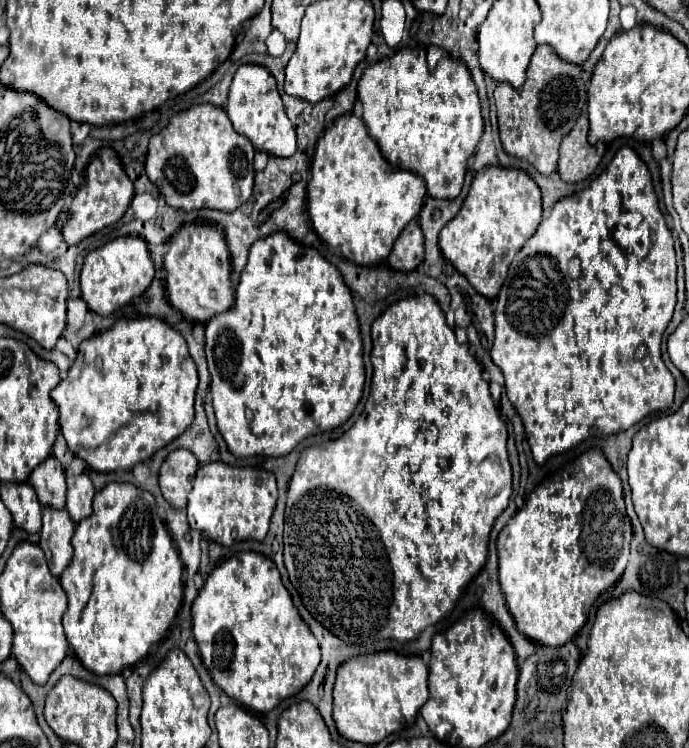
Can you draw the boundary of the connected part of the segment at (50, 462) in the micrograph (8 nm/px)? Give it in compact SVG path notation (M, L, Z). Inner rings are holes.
M53 454L33 470L29 480L43 506L65 508L65 470Z

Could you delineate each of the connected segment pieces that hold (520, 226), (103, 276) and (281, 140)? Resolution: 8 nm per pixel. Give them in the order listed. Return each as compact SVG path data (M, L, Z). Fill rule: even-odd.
M489 166L477 172L459 214L439 236L441 252L485 298L495 298L515 252L535 234L541 222L541 190L527 172Z
M119 236L113 242L87 254L81 270L81 294L87 306L99 314L109 316L117 308L129 304L135 296L143 294L155 274L145 240L139 236Z
M245 64L235 72L233 84L229 88L229 100L227 100L227 114L233 122L233 128L247 136L255 150L273 154L273 156L293 156L297 150L295 140L295 128L291 120L285 114L281 96L277 92L275 78L267 72L265 66L257 64Z

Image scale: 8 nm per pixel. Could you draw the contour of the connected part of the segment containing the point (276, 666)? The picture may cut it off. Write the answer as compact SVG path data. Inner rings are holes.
M241 552L221 560L207 576L205 586L199 590L191 606L193 636L199 644L203 664L211 672L215 684L243 708L255 714L273 710L283 698L297 694L317 670L321 662L321 648L309 626L301 620L291 594L281 582L275 562L259 552Z

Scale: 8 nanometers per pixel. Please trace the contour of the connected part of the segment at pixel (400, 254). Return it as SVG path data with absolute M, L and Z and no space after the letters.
M411 220L397 238L397 244L391 252L391 268L393 270L415 270L423 260L423 232L417 220Z

